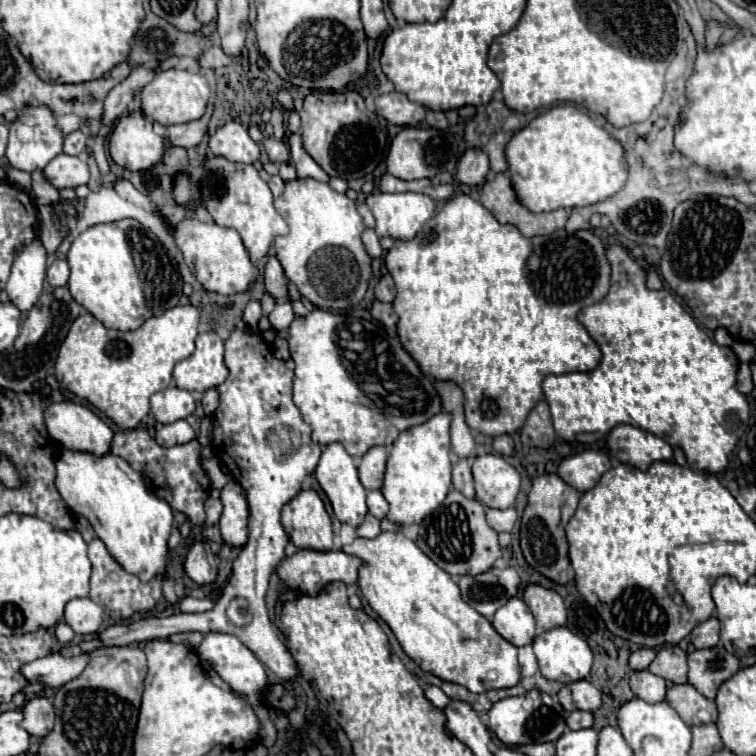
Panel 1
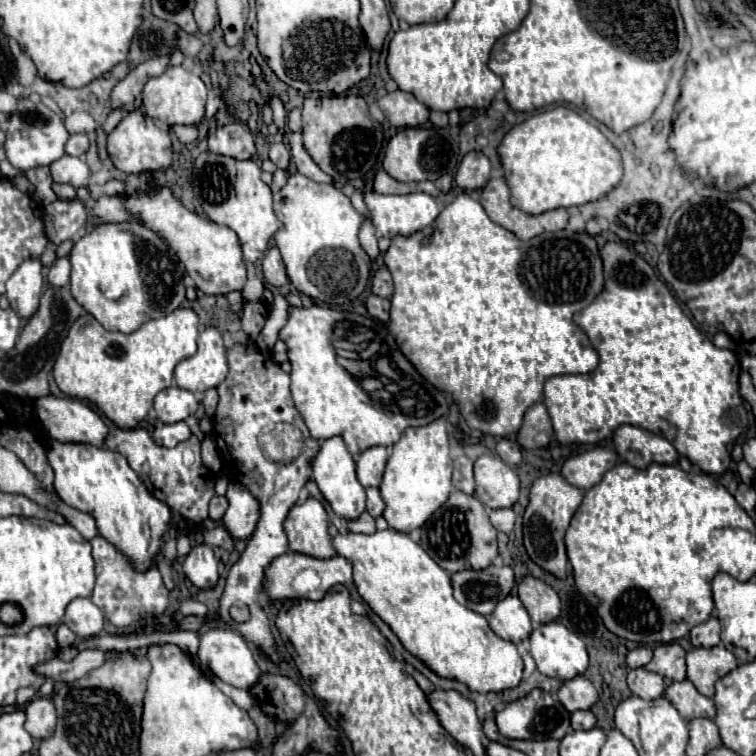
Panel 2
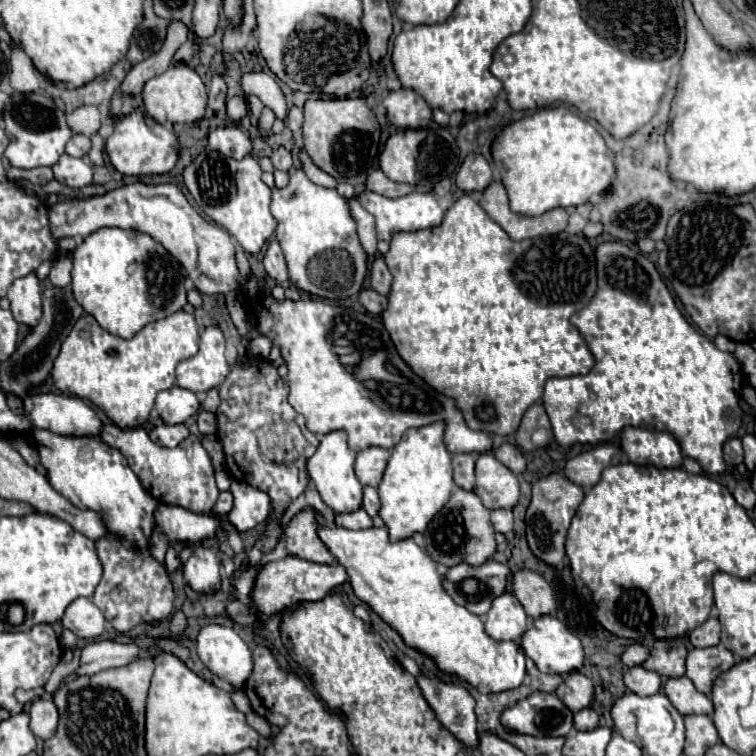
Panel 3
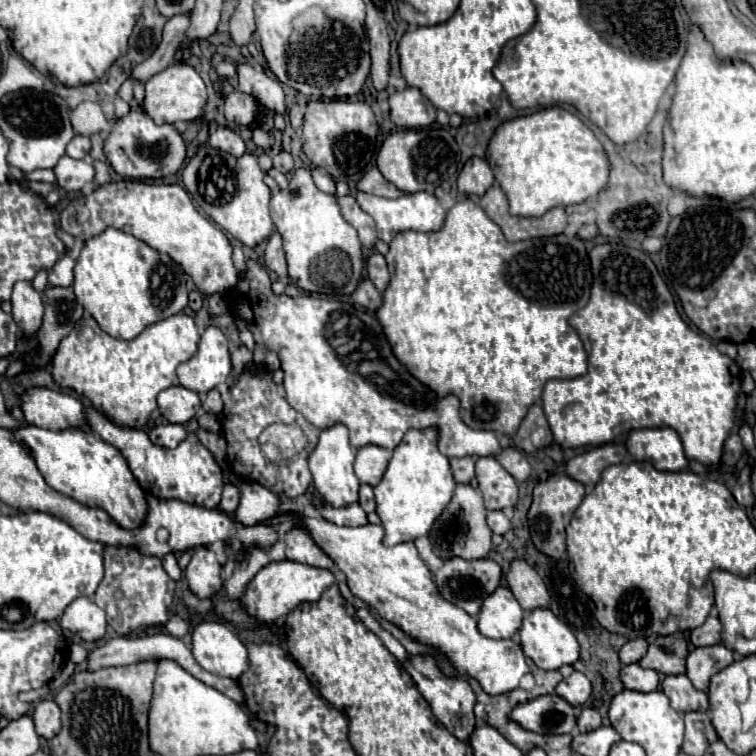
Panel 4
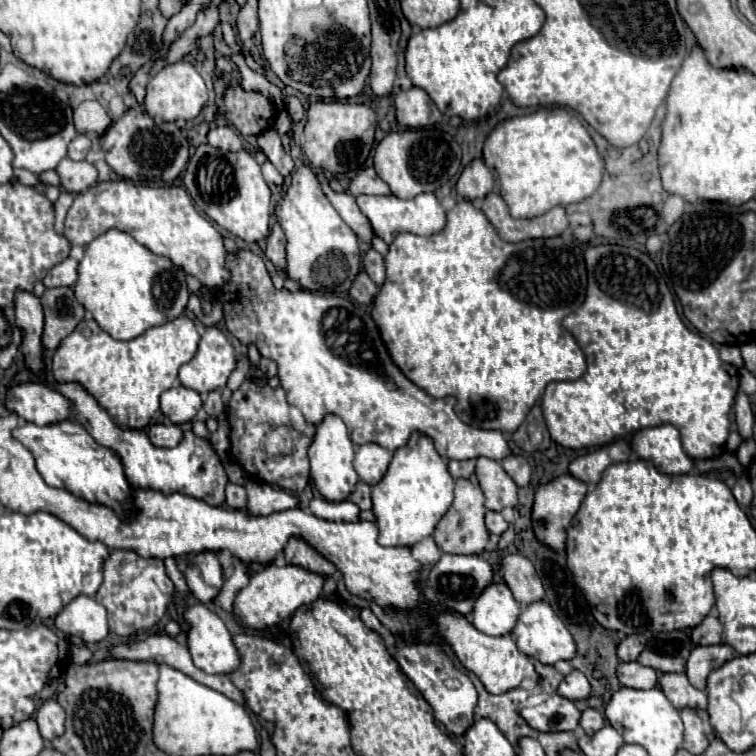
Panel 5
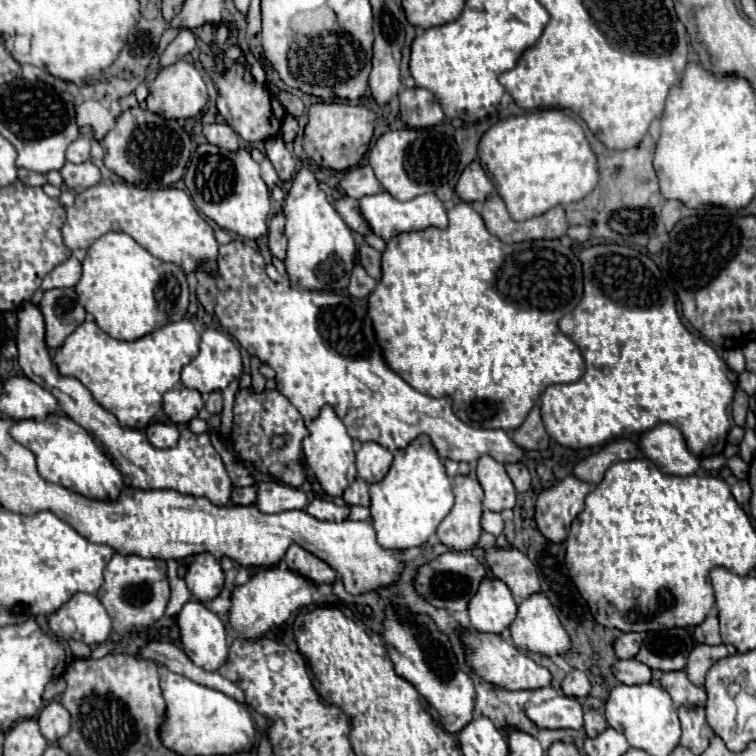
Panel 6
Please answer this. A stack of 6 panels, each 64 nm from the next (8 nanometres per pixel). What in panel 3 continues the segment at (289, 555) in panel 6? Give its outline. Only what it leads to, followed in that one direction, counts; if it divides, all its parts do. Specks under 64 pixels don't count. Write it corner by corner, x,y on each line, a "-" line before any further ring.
304,508
292,516
292,520
284,526
286,548
290,554
300,556
304,560
332,564
334,556
328,546
318,536
320,520
314,508

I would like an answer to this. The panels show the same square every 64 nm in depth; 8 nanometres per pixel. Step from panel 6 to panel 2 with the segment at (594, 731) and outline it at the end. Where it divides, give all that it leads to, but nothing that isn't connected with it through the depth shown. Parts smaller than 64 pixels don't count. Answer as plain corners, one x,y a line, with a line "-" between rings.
578,710
578,712
572,712
570,724
574,730
588,730
596,726
596,716
590,710

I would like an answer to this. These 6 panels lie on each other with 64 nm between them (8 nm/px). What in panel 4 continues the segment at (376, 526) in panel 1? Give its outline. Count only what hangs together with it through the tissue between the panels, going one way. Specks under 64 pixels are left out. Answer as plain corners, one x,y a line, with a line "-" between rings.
324,504
322,508
318,508
318,512
326,520
330,520
338,526
364,526
364,524
368,524
366,512
358,504
350,504
348,508
332,508
332,506

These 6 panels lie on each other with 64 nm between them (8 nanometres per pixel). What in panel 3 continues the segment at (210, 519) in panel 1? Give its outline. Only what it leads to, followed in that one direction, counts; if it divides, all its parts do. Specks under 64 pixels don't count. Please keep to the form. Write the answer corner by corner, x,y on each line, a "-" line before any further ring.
220,492
218,500
216,500
214,508
212,508
212,514
218,516
218,518
222,518
222,516
226,516
230,510
232,510
232,494
230,494
230,492

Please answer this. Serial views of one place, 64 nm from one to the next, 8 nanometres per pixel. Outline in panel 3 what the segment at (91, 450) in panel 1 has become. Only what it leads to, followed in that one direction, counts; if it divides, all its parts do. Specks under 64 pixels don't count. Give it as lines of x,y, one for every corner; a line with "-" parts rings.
36,394
24,406
34,428
48,430
60,436
94,438
102,430
96,412
80,398
66,394

